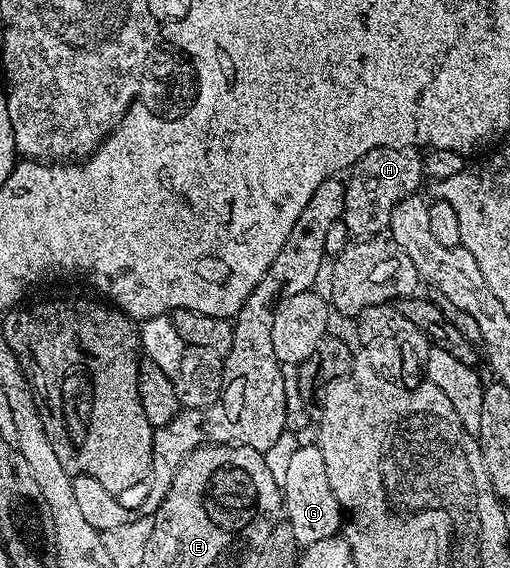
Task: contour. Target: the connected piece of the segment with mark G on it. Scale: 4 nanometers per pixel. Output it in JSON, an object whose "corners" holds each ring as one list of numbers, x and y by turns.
{"corners":[[319,445,300,446,288,458,282,474,282,510,290,528,294,528,294,540,297,547,318,544,318,540,326,540,330,536,340,534,342,530,342,511,334,496,334,488,330,488,330,480,326,477,326,460,322,460]]}

